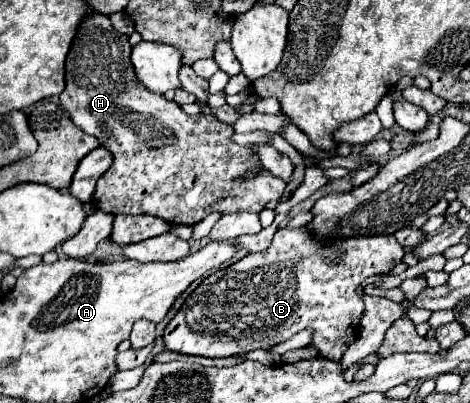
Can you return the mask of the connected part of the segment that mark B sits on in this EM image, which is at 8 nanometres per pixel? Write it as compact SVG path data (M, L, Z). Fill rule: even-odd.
M306 226L302 228L280 228L272 240L272 246L260 254L248 254L242 260L210 274L202 282L202 294L196 290L192 294L192 308L182 306L180 312L170 320L164 332L164 344L170 352L206 356L206 358L226 358L238 356L250 350L268 350L292 338L304 328L312 328L310 348L316 348L322 358L340 362L348 346L356 340L360 318L364 312L364 280L374 274L390 272L400 264L404 248L394 236L354 236L326 240L314 236Z

